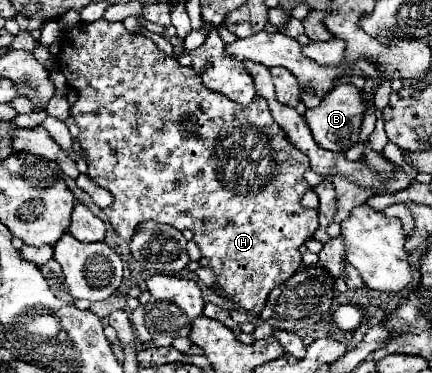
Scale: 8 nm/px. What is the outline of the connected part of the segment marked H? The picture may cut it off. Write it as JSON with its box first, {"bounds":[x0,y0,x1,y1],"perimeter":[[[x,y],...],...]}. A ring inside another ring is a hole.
{"bounds":[57,20,319,310],"perimeter":[[[95,20],[91,24],[87,22],[79,22],[73,28],[65,30],[61,40],[59,40],[59,54],[57,54],[57,66],[59,70],[65,74],[67,84],[71,88],[75,88],[77,92],[77,102],[71,106],[71,116],[75,118],[77,126],[79,126],[79,142],[83,152],[87,154],[87,176],[101,188],[107,188],[113,196],[115,202],[107,208],[103,208],[103,214],[109,218],[113,230],[117,232],[117,236],[121,236],[123,240],[131,240],[133,230],[145,222],[145,220],[155,220],[155,222],[163,222],[169,224],[173,228],[185,230],[189,228],[195,236],[193,240],[199,244],[201,248],[201,266],[209,266],[213,268],[215,276],[217,276],[217,284],[219,288],[241,308],[245,310],[253,310],[257,306],[263,306],[267,294],[271,292],[271,288],[279,286],[283,280],[287,280],[299,266],[301,266],[301,252],[299,246],[309,240],[317,226],[319,226],[319,214],[317,208],[305,208],[301,204],[301,198],[307,190],[313,190],[307,180],[305,180],[305,172],[309,170],[309,158],[307,154],[303,154],[299,148],[295,148],[285,130],[273,120],[269,106],[265,102],[265,98],[257,96],[251,104],[241,106],[231,102],[227,96],[219,94],[219,92],[211,92],[209,88],[203,86],[203,82],[199,80],[199,76],[185,66],[179,66],[173,58],[165,56],[151,38],[139,36],[139,34],[131,34],[127,32],[127,28],[123,26],[123,22],[107,22],[107,20]]]}

